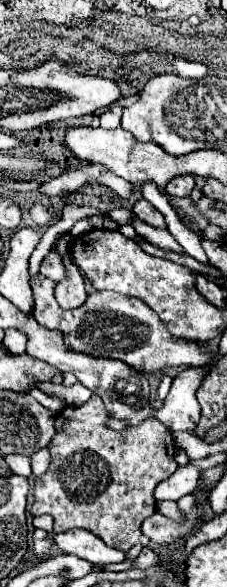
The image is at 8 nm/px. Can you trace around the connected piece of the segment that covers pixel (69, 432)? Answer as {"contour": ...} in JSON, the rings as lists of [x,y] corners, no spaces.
{"contour":[[[93,395],[87,403],[79,405],[79,407],[65,407],[63,411],[57,413],[55,417],[55,437],[51,439],[49,443],[49,449],[51,449],[51,465],[47,469],[45,475],[37,477],[35,479],[35,503],[31,507],[31,513],[33,515],[43,515],[43,513],[49,513],[53,519],[55,519],[55,533],[63,533],[63,531],[69,531],[69,529],[87,529],[91,533],[95,533],[99,539],[103,539],[109,547],[115,547],[115,549],[121,549],[121,551],[129,551],[133,545],[139,543],[139,537],[141,537],[141,523],[155,511],[155,497],[153,497],[153,491],[157,487],[157,483],[161,483],[163,479],[167,479],[175,469],[177,469],[177,463],[175,463],[175,441],[173,441],[173,435],[167,427],[163,427],[163,423],[159,423],[157,419],[145,419],[143,423],[139,423],[139,427],[127,427],[123,431],[113,431],[107,427],[107,409],[103,407],[103,399],[99,399],[97,395]]]}

